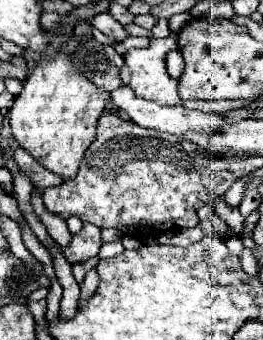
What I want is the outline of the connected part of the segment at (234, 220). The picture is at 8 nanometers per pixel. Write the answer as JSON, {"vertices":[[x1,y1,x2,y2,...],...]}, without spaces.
{"vertices":[[216,197,216,199,212,201,212,205,214,205,214,211,220,215,220,219,224,219,224,221,232,227,234,235,240,237,240,233,242,233,242,225,244,225,244,217,240,215,238,207,230,207,230,205,226,203,224,197]]}

